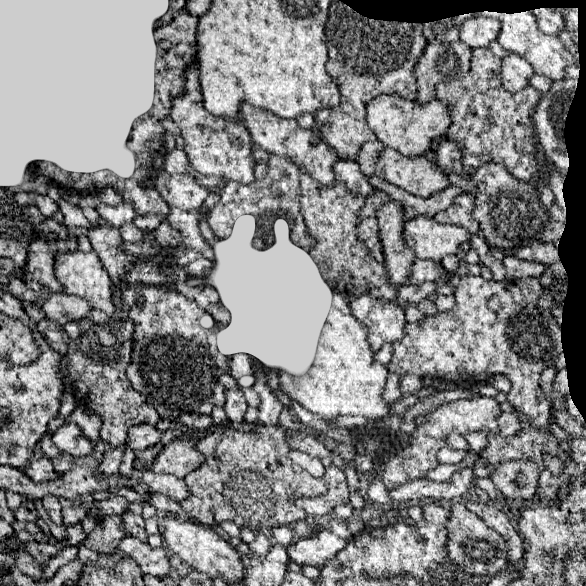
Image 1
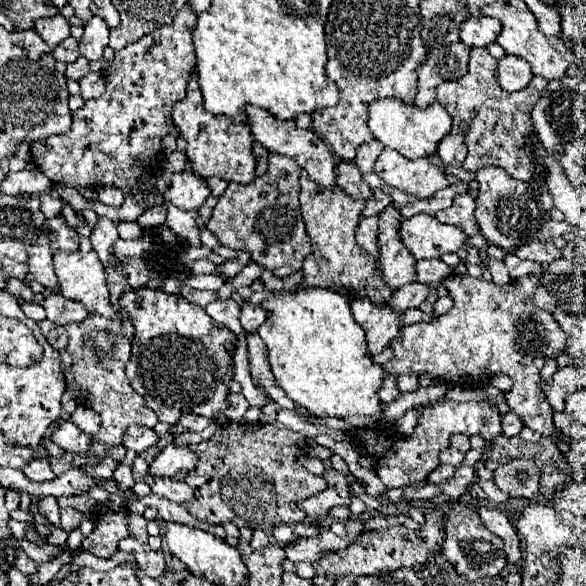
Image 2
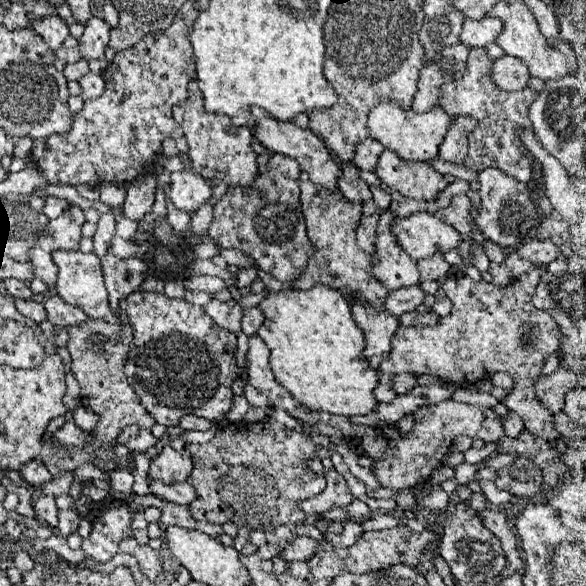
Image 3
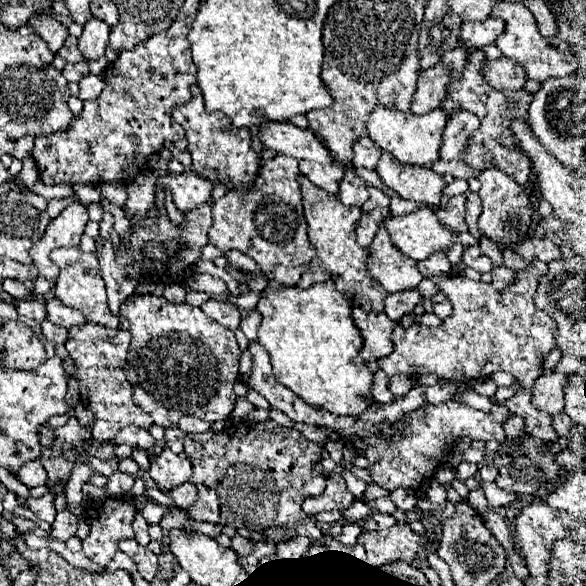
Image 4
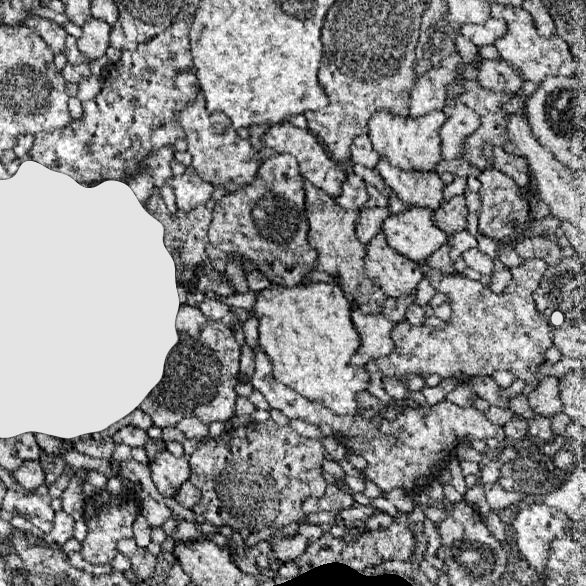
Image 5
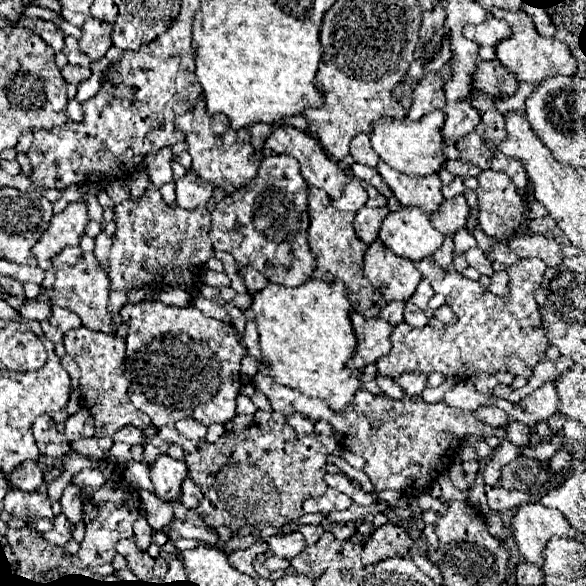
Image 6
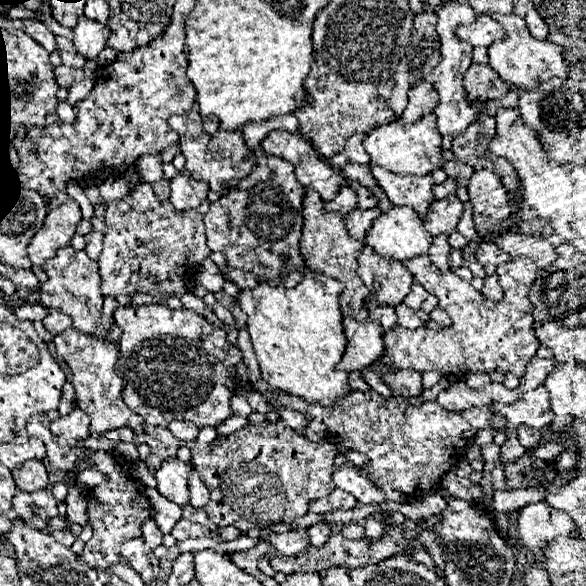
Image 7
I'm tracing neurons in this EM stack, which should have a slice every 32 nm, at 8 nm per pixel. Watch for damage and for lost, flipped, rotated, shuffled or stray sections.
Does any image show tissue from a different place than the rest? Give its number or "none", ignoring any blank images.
none

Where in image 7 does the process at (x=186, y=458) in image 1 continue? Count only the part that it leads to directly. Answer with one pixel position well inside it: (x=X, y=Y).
(x=173, y=476)

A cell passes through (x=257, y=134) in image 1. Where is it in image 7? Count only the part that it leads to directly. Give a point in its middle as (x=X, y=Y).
(x=314, y=173)

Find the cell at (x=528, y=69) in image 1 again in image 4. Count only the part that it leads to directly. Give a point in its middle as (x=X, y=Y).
(x=503, y=74)

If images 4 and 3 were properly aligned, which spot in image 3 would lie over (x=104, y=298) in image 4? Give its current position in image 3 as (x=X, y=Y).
(x=104, y=298)

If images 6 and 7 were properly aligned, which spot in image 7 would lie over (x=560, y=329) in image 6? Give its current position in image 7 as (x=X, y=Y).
(x=553, y=330)

